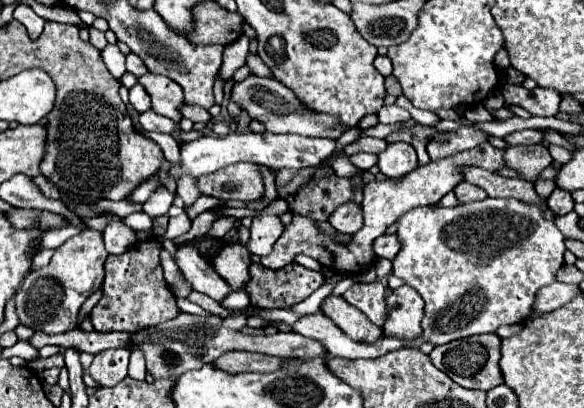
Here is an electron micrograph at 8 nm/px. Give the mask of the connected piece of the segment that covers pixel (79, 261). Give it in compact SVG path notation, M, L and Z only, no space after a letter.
M84 229L76 237L68 239L62 247L58 247L50 259L50 263L42 269L28 273L20 291L16 293L16 315L22 325L32 327L36 333L56 335L66 333L78 327L78 311L82 303L102 287L104 281L104 261L108 259L108 251L104 249L102 233L94 229Z

